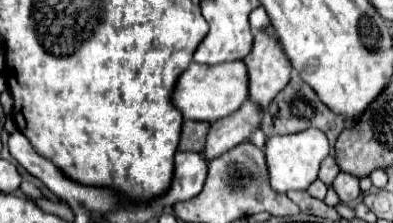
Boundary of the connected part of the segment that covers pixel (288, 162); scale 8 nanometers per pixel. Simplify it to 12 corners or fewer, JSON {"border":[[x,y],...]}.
{"border":[[317,128],[271,136],[265,162],[279,194],[307,190],[329,154]]}

